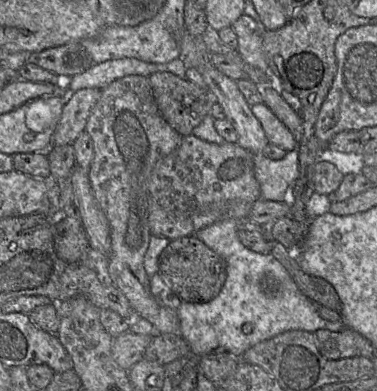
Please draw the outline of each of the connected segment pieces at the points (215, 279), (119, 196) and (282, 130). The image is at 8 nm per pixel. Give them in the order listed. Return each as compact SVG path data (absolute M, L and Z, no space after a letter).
M195 235L173 239L159 256L159 273L177 296L185 302L204 303L214 299L227 277L225 259Z
M140 75L117 79L101 89L101 96L89 115L85 132L94 145L94 157L88 169L89 181L110 226L108 274L111 283L125 295L136 316L154 326L156 334L180 334L177 311L160 304L152 295L143 262L152 238L149 227L149 177L157 163L178 148L182 136L161 116L148 77Z
M255 104L251 106L251 111L260 122L269 143L287 152L297 148L292 133L265 104Z

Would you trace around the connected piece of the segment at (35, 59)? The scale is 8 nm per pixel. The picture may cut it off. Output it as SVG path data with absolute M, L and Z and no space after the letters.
M80 42L33 52L28 63L49 70L62 79L81 74L94 65L89 53Z

